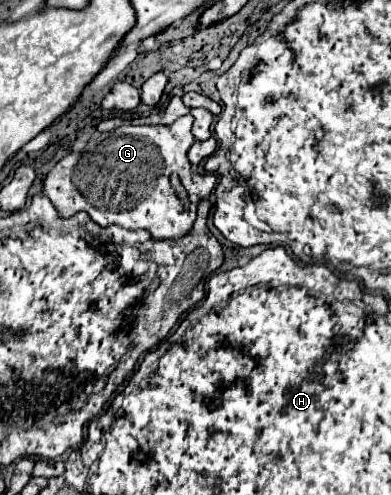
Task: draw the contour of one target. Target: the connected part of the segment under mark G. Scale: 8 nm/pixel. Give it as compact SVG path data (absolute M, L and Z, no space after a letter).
M191 114L181 116L177 122L165 126L121 126L113 130L111 136L105 140L91 140L83 152L69 152L67 156L63 156L47 174L43 194L53 202L61 218L71 218L77 212L87 212L89 218L93 218L93 222L99 226L119 224L127 230L143 228L151 234L151 238L179 240L191 230L199 200L207 198L217 186L217 176L205 176L191 170L191 162L187 158L187 150L195 142L191 126Z

